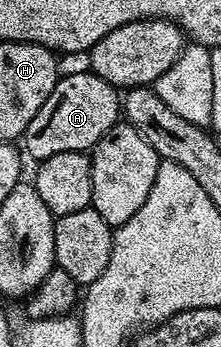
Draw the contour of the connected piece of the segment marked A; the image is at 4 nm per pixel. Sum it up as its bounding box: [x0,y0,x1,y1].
[20,72,120,163]

